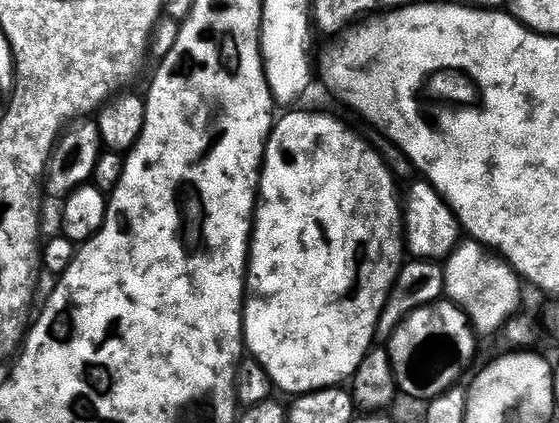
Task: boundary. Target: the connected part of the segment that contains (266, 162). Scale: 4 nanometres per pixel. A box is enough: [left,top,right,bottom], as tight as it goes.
[242,111,404,395]

